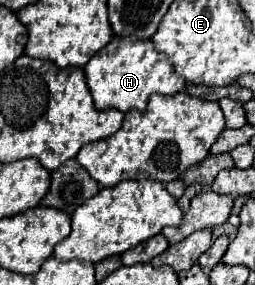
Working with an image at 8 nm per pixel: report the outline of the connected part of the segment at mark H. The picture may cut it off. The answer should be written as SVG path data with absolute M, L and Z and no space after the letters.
M113 37L111 43L95 53L85 65L85 77L97 109L113 107L123 113L131 109L143 113L147 107L147 99L153 93L173 95L185 89L185 79L175 75L165 53L157 53L153 41L141 41L137 37Z

